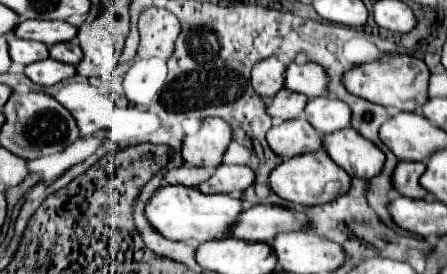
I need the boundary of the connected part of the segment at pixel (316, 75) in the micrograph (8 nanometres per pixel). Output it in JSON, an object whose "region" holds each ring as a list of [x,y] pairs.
{"region":[[[289,63],[285,69],[285,87],[307,97],[317,97],[327,89],[327,73],[317,63]]]}

